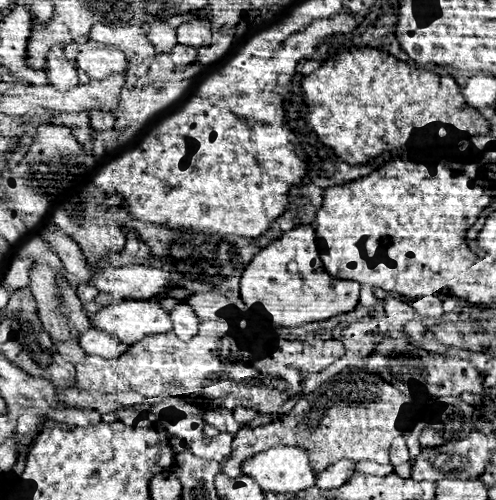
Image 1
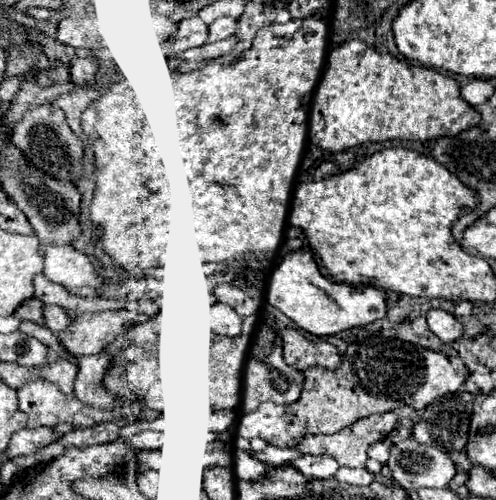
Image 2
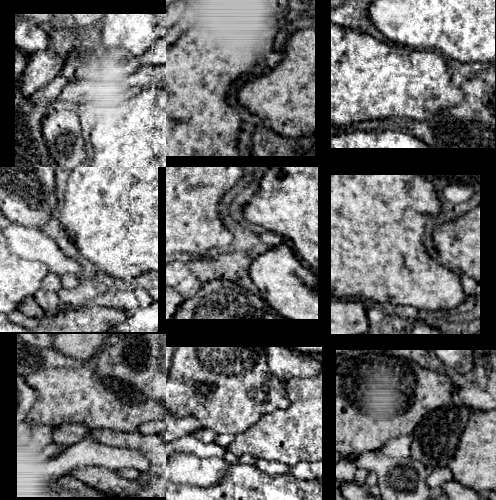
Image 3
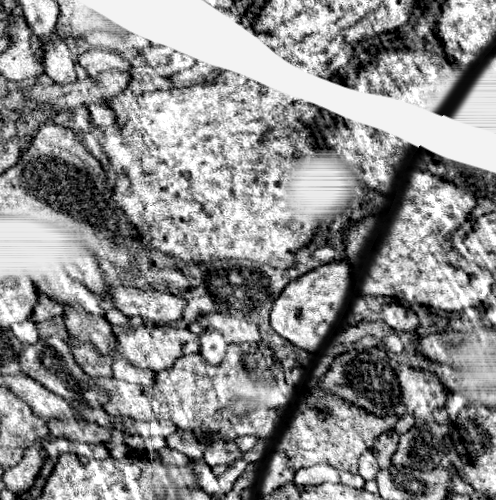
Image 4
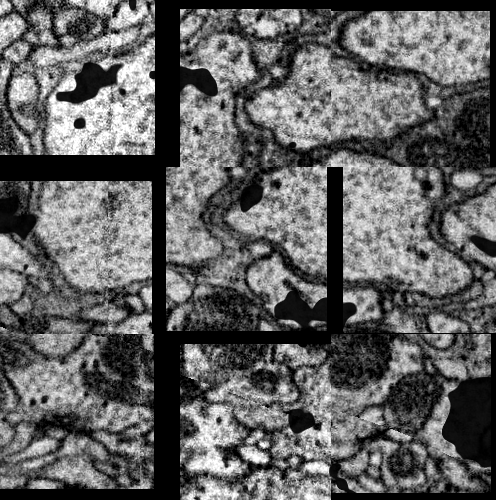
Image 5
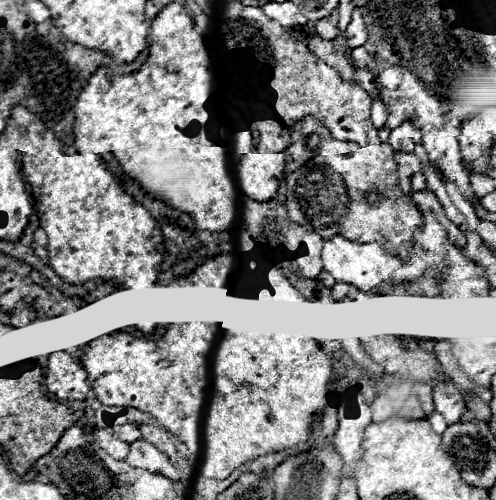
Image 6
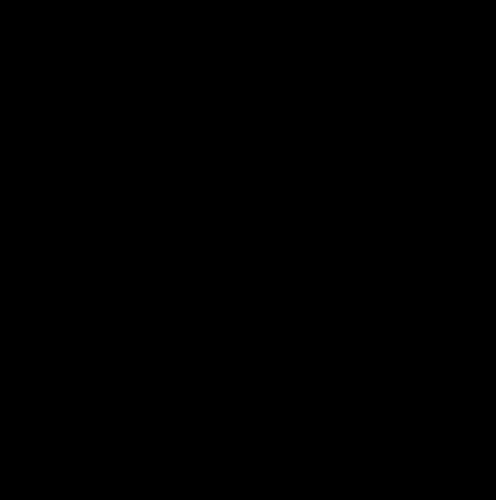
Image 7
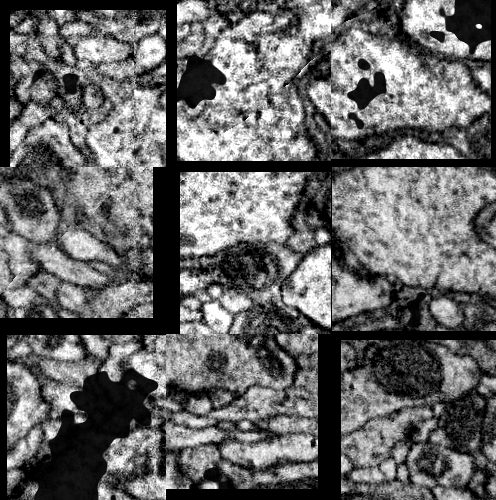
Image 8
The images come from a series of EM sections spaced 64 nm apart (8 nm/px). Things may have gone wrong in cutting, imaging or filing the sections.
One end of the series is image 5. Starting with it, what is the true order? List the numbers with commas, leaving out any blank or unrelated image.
5, 3, 6, 2, 8, 4, 1

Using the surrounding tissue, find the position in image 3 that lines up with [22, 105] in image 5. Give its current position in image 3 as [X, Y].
[63, 138]

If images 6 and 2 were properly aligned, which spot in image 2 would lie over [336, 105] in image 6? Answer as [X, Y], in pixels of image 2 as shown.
[299, 419]

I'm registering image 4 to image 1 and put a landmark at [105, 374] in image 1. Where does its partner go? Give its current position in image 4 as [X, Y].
[140, 402]

